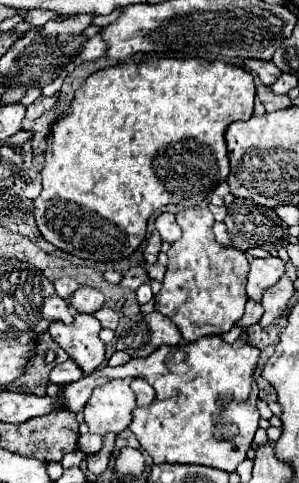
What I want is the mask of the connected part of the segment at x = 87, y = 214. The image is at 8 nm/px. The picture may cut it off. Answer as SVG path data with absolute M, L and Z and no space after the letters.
M152 57L140 63L124 61L114 67L100 69L92 73L86 83L76 91L76 97L70 109L60 117L48 135L48 147L44 151L44 169L42 169L42 193L34 201L34 217L38 229L42 231L44 239L50 241L54 247L76 255L88 257L92 261L116 261L132 255L142 239L146 237L146 223L154 209L162 205L186 205L196 207L200 205L208 193L220 185L228 177L228 151L224 141L224 131L230 123L240 119L250 119L254 113L254 77L238 65L222 63L222 61L207 61L206 59L172 59L172 57Z

